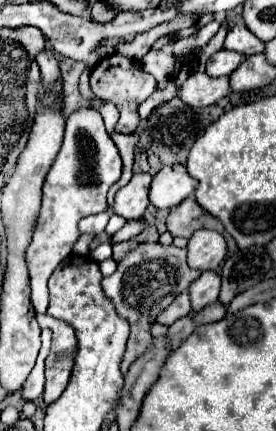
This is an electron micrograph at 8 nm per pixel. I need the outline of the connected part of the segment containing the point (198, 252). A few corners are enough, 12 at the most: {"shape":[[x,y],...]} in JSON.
{"shape":[[215,230],[189,238],[187,264],[217,270],[227,254],[225,238]]}

